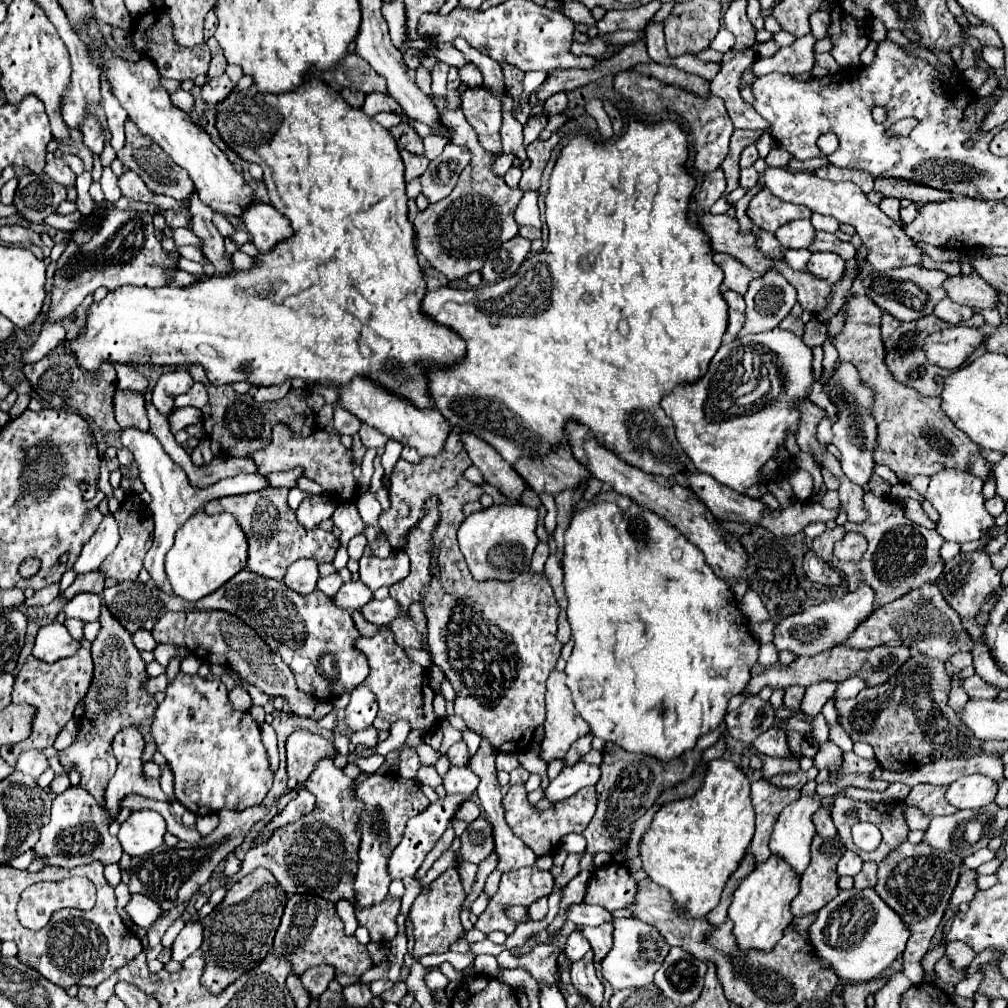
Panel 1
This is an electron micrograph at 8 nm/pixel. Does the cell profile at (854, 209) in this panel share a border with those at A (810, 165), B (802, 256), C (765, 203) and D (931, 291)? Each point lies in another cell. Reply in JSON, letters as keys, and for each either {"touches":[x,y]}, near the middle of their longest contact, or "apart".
{"A":{"touches":[799,171]},"B":"apart","C":{"touches":[787,201]},"D":{"touches":[895,268]}}

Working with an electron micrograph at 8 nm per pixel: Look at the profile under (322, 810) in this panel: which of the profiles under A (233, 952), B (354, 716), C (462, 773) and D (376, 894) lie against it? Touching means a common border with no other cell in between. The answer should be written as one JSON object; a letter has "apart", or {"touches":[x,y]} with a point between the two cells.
{"A":{"touches":[269,872]},"B":"apart","C":"apart","D":{"touches":[358,845]}}

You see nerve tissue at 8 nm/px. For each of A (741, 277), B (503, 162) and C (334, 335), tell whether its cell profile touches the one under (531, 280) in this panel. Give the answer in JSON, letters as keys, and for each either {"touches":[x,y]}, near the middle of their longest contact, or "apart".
{"A":{"touches":[718,269]},"B":"apart","C":{"touches":[431,363]}}

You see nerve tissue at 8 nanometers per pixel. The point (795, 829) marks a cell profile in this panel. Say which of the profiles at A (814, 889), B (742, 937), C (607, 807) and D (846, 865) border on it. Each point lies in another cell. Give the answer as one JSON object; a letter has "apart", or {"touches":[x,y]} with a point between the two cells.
{"A":{"touches":[810,856]},"B":{"touches":[786,863]},"C":"apart","D":"apart"}

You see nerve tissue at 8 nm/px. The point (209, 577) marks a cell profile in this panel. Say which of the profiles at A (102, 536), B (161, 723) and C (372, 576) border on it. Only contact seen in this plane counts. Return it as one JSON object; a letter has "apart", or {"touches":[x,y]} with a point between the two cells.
{"A":"apart","B":"apart","C":"apart"}

